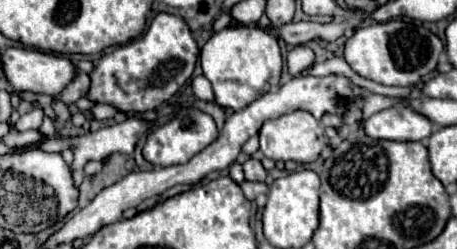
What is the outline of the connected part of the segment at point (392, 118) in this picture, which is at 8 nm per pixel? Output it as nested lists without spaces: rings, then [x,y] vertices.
[[[395,105],[371,115],[365,121],[365,133],[373,139],[421,141],[429,137],[433,123],[409,107]]]

